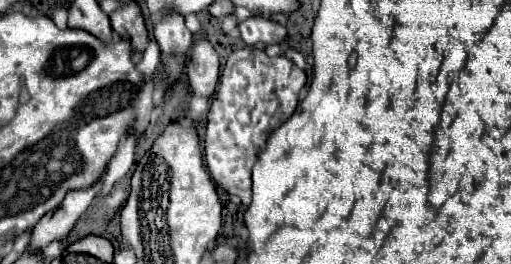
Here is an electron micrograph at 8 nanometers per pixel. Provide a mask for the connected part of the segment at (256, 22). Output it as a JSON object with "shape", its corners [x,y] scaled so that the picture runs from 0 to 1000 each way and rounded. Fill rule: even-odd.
{"shape":[[[495,61],[479,83],[472,83],[468,121],[472,121],[472,144],[479,152],[479,167],[487,167],[487,174],[554,167],[562,152],[558,98],[530,83],[526,68],[515,68],[515,61]]]}

